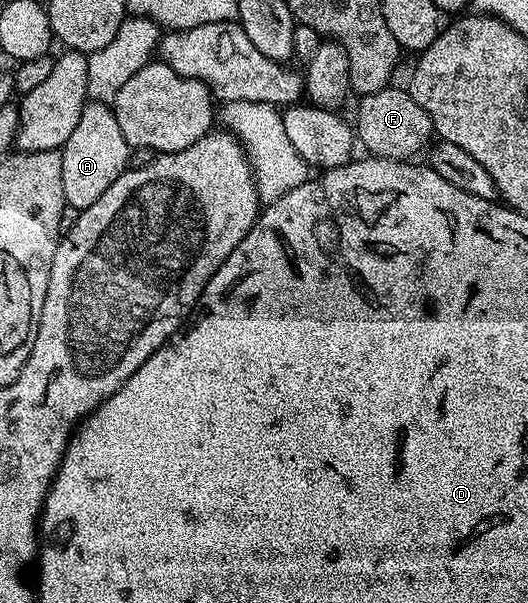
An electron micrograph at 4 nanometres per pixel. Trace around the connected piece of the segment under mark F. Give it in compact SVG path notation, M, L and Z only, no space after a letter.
M394 87L381 88L376 94L368 94L357 101L356 140L361 147L363 144L370 151L367 153L371 157L409 161L417 157L414 155L422 147L425 149L431 143L430 136L435 135L434 123L428 118L424 106L420 106L420 102L416 102L416 98L412 98L405 87Z

